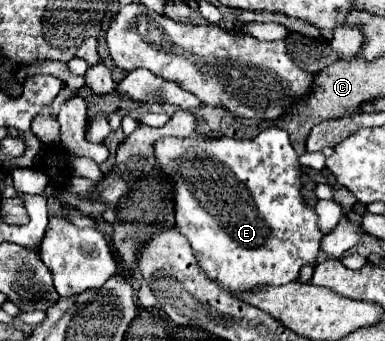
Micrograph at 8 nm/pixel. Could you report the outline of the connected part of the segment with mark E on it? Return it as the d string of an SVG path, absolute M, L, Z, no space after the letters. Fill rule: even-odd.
M266 128L254 140L166 136L154 146L154 158L160 172L174 186L176 228L188 238L200 268L230 292L250 290L254 286L280 286L294 282L304 264L314 264L320 252L322 232L314 208L302 198L302 166L294 152L288 132L282 128Z

